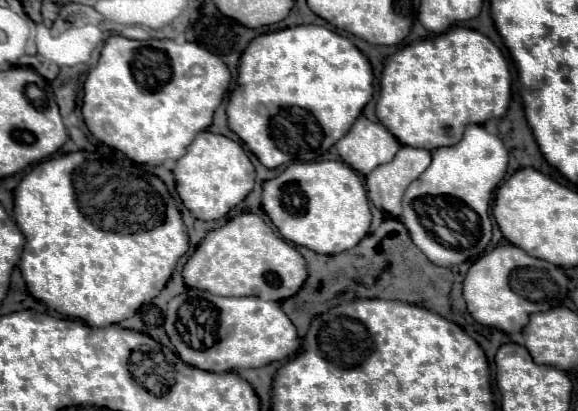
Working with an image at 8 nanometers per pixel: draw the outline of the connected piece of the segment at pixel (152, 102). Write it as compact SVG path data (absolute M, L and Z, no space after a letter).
M111 35L105 41L99 63L83 83L81 113L93 137L103 145L125 153L135 163L163 165L167 159L177 161L185 155L195 135L211 125L213 113L223 101L229 81L231 73L227 65L197 43L177 43L171 39L133 41L121 35Z

